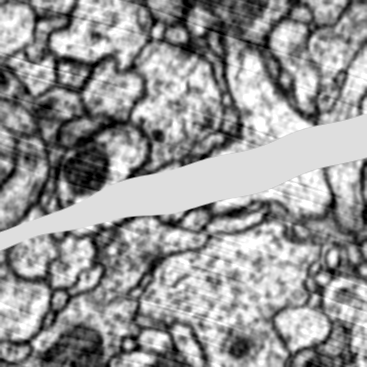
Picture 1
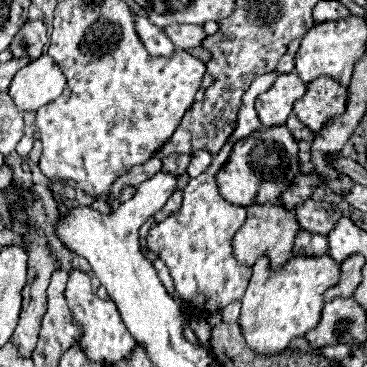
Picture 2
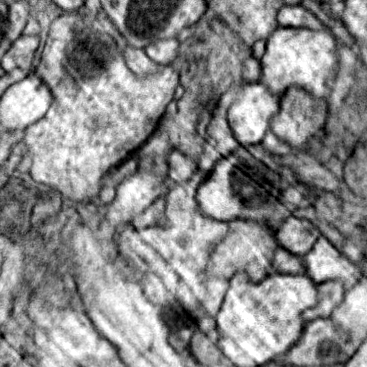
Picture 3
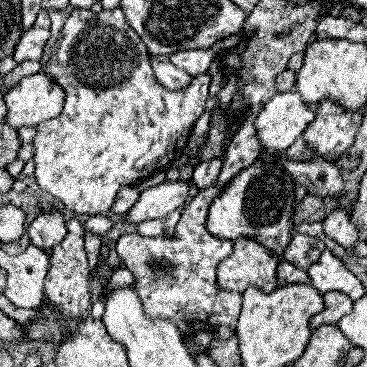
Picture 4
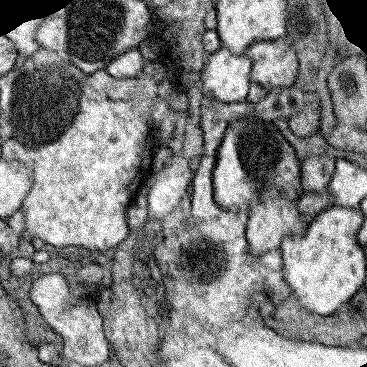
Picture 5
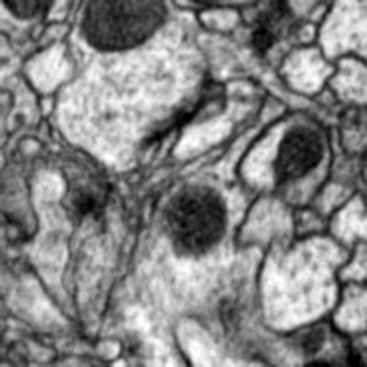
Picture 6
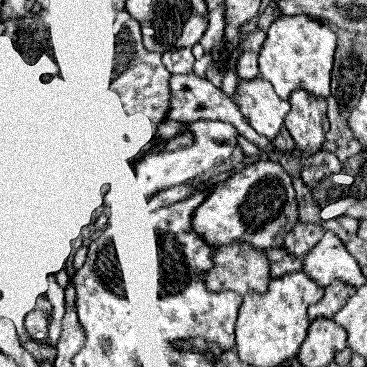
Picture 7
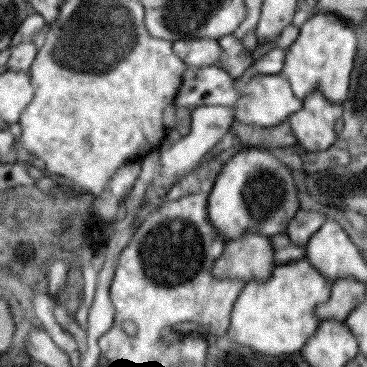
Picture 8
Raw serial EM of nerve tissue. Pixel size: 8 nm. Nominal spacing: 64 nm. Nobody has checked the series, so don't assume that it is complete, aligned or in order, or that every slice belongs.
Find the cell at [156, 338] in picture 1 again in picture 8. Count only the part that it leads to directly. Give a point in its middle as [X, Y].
[200, 53]

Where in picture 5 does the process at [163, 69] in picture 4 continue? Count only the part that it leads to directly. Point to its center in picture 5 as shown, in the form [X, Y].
[120, 89]

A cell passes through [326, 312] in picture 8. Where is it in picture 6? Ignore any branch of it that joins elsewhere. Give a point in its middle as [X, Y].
[365, 257]

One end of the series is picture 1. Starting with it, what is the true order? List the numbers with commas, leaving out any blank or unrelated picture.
1, 2, 3, 4, 5, 6, 7, 8

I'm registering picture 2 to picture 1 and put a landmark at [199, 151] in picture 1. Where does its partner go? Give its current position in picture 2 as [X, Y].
[172, 197]

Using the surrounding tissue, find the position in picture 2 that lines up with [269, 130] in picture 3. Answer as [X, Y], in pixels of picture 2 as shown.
[292, 114]

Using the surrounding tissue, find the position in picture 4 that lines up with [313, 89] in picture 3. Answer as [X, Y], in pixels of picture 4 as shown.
[349, 97]

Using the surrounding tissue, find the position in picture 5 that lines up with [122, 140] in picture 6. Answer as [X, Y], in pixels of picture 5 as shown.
[103, 213]

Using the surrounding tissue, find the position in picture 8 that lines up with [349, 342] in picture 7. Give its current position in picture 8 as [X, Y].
[362, 347]

